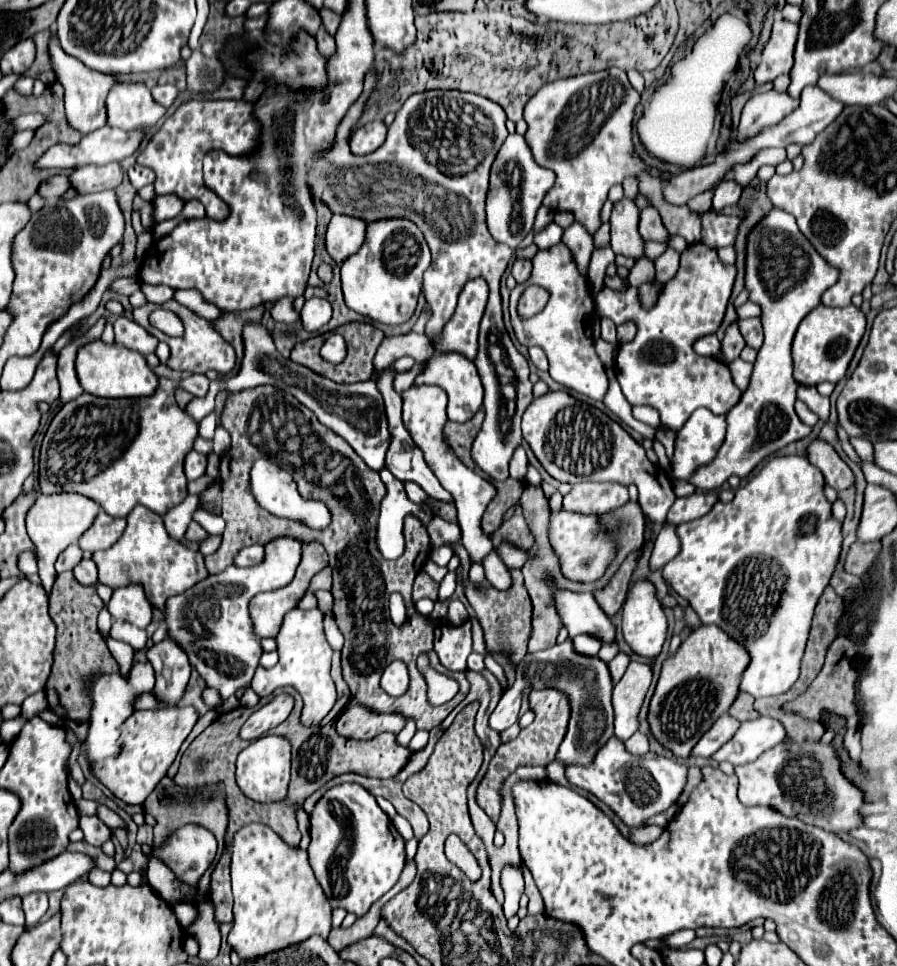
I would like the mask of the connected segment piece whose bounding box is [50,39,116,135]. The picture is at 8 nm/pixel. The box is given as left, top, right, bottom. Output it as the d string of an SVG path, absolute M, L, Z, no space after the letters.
M56 39L50 41L50 57L52 57L54 71L58 75L58 81L66 89L66 99L64 99L66 101L66 115L68 115L68 123L72 125L72 129L80 131L82 135L88 135L88 133L104 127L106 125L106 95L112 89L112 85L116 83L116 77L88 69L86 65L76 61L74 57L66 55Z

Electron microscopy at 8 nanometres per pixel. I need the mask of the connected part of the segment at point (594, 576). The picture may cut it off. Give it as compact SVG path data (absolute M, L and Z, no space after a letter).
M564 507L556 513L550 511L548 537L550 537L550 545L552 545L554 553L558 555L560 571L570 581L580 581L580 583L598 581L616 557L616 543L614 543L612 535L600 525L600 515L596 515L596 513L584 515L584 513L566 511Z

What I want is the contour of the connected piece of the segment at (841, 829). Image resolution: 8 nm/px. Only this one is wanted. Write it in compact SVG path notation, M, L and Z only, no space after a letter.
M792 741L790 749L780 743L764 751L756 761L738 765L736 775L740 779L738 797L742 805L768 805L786 817L798 817L832 833L848 833L864 825L860 815L864 793L844 777L836 749L822 741Z

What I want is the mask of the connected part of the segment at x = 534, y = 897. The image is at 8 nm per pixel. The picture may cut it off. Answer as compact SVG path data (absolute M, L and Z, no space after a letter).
M522 863L522 873L525 882L525 894L529 898L527 910L529 915L543 914L545 911L543 898L527 867Z

